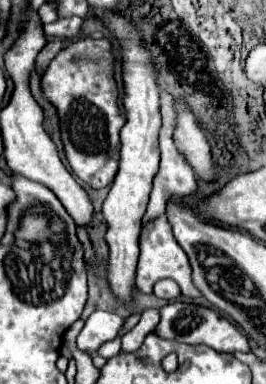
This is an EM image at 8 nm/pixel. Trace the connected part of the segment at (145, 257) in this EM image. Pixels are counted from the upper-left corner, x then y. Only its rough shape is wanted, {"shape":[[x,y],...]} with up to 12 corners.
{"shape":[[166,214],[142,228],[136,286],[144,294],[162,278],[182,296],[200,298],[188,256]]}

